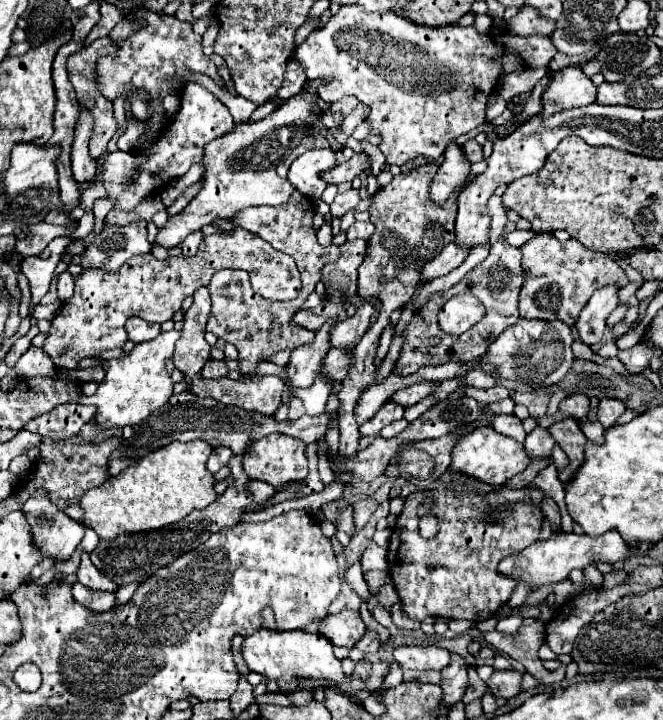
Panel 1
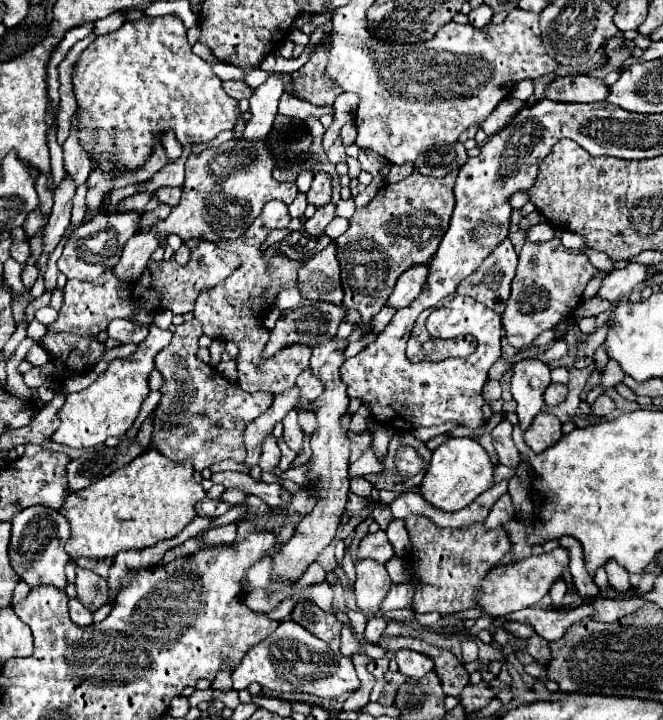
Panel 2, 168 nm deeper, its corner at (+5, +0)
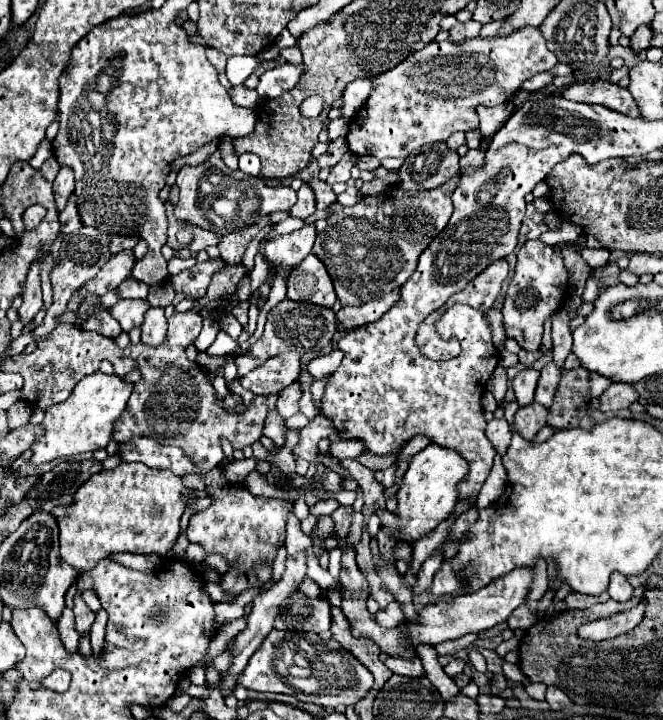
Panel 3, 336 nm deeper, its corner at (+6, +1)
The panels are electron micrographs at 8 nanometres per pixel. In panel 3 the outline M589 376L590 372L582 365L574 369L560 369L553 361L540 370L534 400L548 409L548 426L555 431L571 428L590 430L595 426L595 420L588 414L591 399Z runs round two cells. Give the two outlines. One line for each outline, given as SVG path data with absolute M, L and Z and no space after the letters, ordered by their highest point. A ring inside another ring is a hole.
M553 361L548 362L539 372L534 400L547 409L553 404L554 393L556 393L556 387L558 387L560 373L560 367Z
M582 365L561 369L553 404L548 409L547 425L555 431L571 428L590 430L595 420L588 414L591 392L590 372Z

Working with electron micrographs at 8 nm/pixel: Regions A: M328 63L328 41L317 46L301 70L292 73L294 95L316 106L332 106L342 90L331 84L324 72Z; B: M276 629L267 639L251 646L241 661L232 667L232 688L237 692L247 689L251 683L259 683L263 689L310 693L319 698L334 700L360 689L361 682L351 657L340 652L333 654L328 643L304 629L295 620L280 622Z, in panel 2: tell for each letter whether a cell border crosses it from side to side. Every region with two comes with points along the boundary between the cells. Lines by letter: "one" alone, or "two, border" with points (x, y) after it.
A: one
B: one

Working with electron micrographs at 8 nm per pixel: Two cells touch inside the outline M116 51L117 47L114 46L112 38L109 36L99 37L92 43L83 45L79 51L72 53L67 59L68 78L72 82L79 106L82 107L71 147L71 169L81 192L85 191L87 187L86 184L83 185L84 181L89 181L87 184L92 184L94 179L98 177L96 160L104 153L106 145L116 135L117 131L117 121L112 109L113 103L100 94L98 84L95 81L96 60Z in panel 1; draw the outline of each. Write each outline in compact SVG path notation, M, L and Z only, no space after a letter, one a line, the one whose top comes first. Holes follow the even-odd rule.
M109 36L99 37L99 39L92 41L92 43L83 45L79 51L72 53L67 59L68 78L72 82L79 106L87 109L93 117L91 137L88 142L88 153L90 154L90 158L95 160L101 157L107 147L106 145L116 135L117 131L117 121L112 109L113 103L100 94L98 84L95 81L96 60L99 60L99 57L107 56L107 54L112 54L116 51L117 47L114 46L112 38Z
M81 108L79 120L76 127L75 137L71 147L71 169L75 181L77 181L78 189L85 191L86 184L92 184L94 179L98 177L96 173L96 160L90 158L88 153L88 142L91 137L91 129L93 125L93 117L87 109Z

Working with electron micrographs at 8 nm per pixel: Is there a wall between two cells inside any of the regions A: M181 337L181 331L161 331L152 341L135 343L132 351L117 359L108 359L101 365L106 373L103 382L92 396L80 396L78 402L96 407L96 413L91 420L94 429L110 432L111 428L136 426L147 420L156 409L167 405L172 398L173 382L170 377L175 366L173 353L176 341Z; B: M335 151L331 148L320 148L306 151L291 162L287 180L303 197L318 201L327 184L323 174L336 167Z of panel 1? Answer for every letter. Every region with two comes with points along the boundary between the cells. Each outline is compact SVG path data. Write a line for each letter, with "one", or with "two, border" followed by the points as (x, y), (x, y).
A: one
B: one

